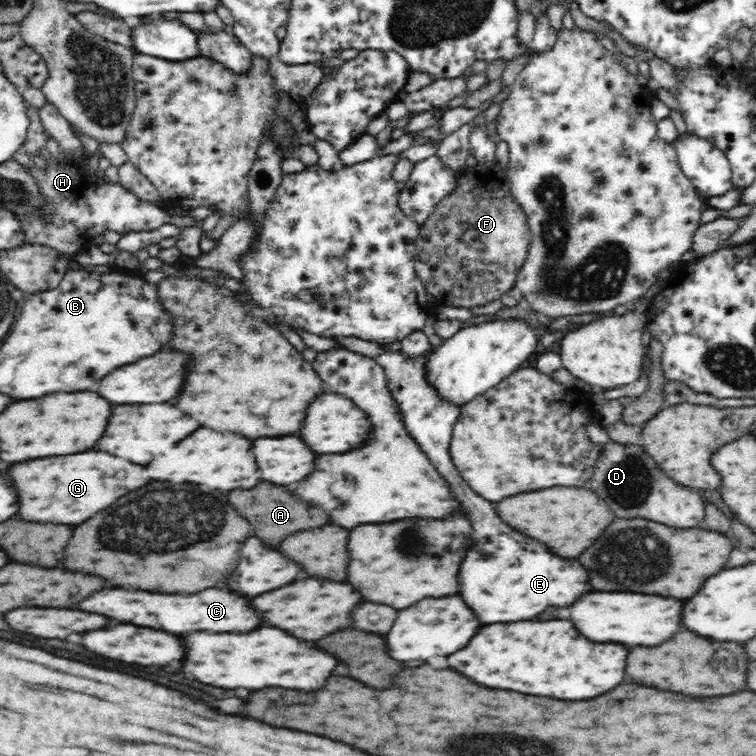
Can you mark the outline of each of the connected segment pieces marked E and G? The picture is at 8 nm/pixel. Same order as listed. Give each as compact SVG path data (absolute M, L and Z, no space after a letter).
M464 494L458 498L462 500L462 506L472 514L474 526L474 544L460 570L462 598L484 624L532 620L548 608L568 608L568 604L576 604L580 596L594 592L592 584L588 584L588 572L584 572L584 566L578 560L560 558L552 554L546 544L516 532L496 516L494 508L480 510L482 500L476 494Z
M84 452L72 456L48 456L12 466L12 474L22 492L24 504L20 516L34 522L80 524L96 512L110 508L118 498L146 486L144 466L128 460L112 460L108 452Z

